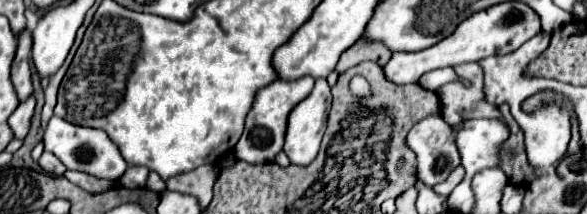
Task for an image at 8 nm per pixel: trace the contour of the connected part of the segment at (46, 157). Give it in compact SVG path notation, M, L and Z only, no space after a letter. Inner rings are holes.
M47 151L39 157L39 165L41 165L47 173L51 173L51 175L63 175L63 173L65 173L65 165L63 165L55 155L51 155L51 153L47 153Z

